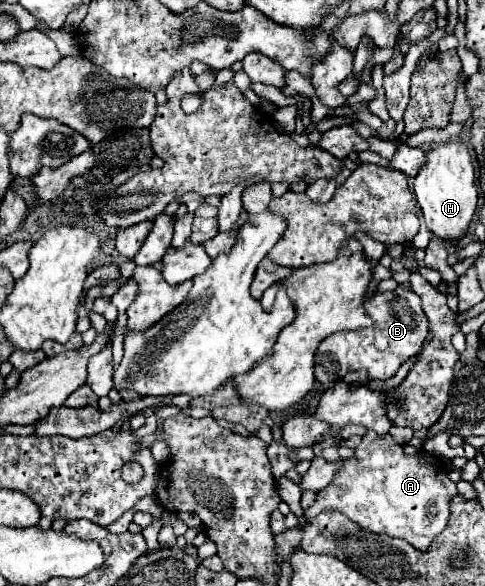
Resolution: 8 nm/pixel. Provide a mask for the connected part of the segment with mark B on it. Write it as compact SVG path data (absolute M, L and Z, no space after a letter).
M407 287L375 293L365 301L365 309L373 319L371 327L329 335L315 353L315 379L319 383L337 383L349 371L367 369L371 379L389 379L397 369L421 349L429 335L429 321L421 309L421 299Z

